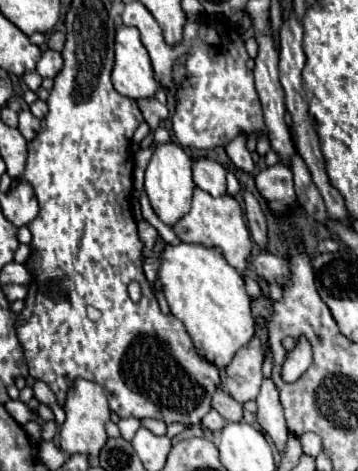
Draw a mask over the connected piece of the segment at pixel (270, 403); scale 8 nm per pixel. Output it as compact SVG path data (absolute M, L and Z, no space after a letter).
M263 377L261 383L261 393L257 397L257 421L259 425L269 433L269 437L273 439L277 451L281 455L285 455L285 445L287 445L287 423L285 423L285 415L283 415L283 405L279 401L279 391L277 385L273 383L271 377Z

